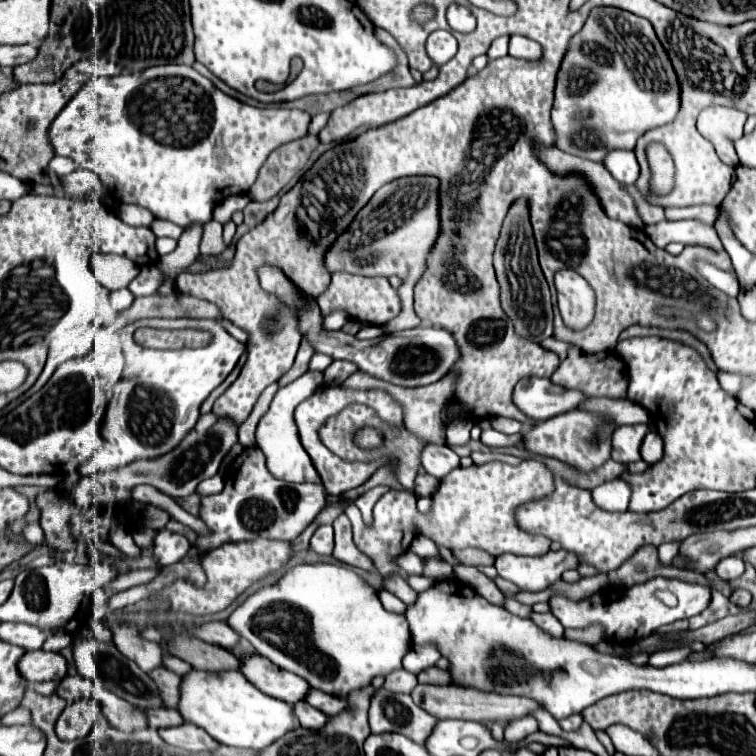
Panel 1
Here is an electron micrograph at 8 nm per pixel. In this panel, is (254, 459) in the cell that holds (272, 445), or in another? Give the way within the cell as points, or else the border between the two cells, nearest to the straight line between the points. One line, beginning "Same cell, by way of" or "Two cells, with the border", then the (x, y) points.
Two cells, with the border (255, 447), (258, 447), (264, 453), (266, 466), (268, 467), (268, 470), (277, 479), (295, 483), (321, 483)

